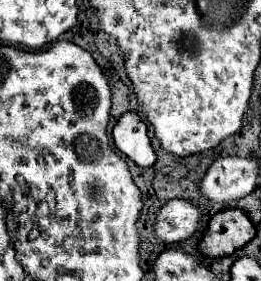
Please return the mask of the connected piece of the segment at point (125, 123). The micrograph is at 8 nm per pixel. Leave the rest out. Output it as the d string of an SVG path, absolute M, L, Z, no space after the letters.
M125 113L113 127L113 143L139 167L151 167L157 159L151 139L147 135L147 125L137 113Z

